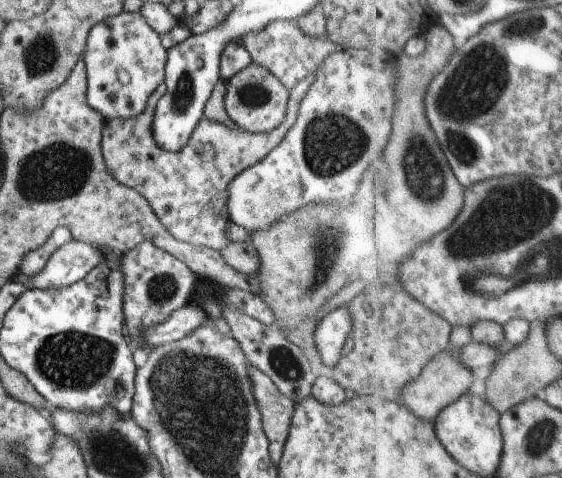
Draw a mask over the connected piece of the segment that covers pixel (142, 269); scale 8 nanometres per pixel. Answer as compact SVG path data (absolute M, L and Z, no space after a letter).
M142 241L138 247L134 247L120 256L120 265L122 265L122 273L124 273L122 309L124 325L128 329L126 339L134 347L142 348L140 341L144 341L144 339L138 339L138 337L144 337L144 333L140 333L140 331L144 327L166 321L174 311L183 309L193 301L198 278L180 259L176 259L168 251L162 251L148 241Z

